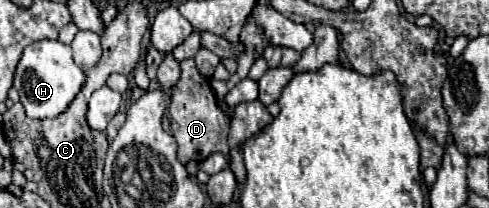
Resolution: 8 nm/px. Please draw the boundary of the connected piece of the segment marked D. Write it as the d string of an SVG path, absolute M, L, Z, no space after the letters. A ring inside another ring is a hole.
M194 60L180 62L180 68L182 76L178 84L172 88L172 100L170 100L170 126L172 136L178 142L178 160L182 164L188 164L190 160L202 162L214 152L228 154L226 136L230 128L230 118L220 110L210 80L198 72Z

